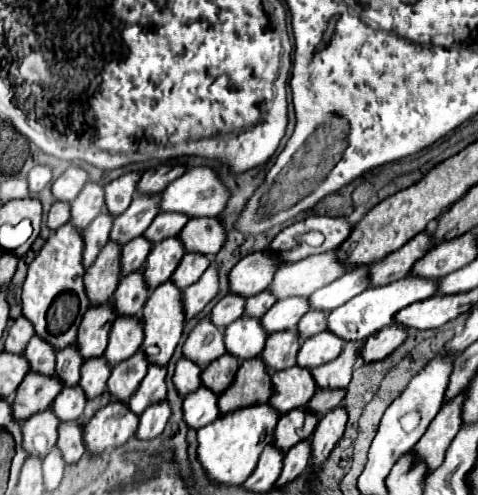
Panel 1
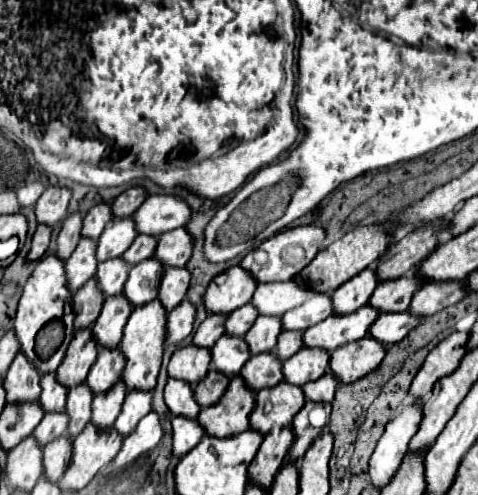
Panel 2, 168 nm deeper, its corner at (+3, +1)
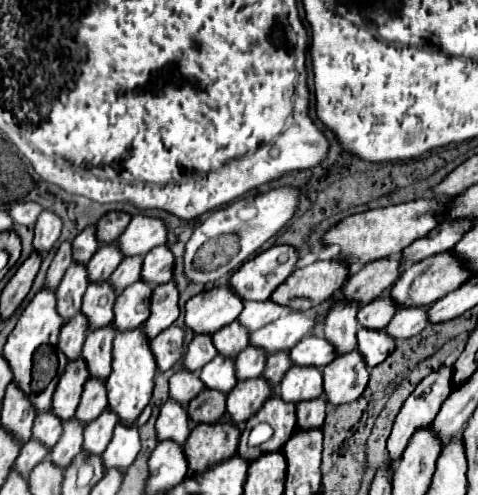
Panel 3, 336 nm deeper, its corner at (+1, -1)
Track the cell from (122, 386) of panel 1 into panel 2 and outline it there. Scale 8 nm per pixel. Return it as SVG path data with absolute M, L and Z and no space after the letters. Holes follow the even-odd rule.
M118 381L108 393L100 393L92 401L92 419L90 423L98 429L110 429L122 409L126 397L124 385Z

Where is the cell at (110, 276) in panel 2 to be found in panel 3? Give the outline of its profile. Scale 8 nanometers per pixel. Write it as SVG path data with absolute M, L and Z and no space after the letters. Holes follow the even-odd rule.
M110 281L88 285L86 295L82 299L82 313L86 313L92 329L112 323L114 301L116 301L116 289Z

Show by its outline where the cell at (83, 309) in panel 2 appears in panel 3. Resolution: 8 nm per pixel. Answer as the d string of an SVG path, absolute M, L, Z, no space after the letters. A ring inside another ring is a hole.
M80 311L76 313L64 327L62 327L62 335L58 341L58 349L68 357L68 359L78 359L84 339L86 339L86 331L88 331L90 323L88 317Z

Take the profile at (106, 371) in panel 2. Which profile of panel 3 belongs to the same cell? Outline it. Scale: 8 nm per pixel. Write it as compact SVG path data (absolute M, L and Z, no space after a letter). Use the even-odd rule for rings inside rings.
M98 377L88 379L84 385L84 393L82 393L82 401L78 405L76 417L82 423L94 421L106 409L106 395L108 395L108 389L104 379L98 379Z

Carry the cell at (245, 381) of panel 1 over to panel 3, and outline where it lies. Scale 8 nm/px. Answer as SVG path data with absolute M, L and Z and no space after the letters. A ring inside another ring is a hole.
M234 421L222 423L198 423L186 441L186 457L190 459L190 471L204 471L212 463L224 461L238 451L240 427Z

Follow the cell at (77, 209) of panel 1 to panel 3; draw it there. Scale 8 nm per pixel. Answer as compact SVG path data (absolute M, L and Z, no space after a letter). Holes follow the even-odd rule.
M64 241L64 243L58 247L58 251L56 251L54 259L52 259L52 265L50 265L50 269L48 269L48 277L46 277L46 285L48 285L48 287L56 289L58 283L60 283L60 279L62 279L62 275L64 275L66 269L72 265L74 259L72 259L70 251L72 251L72 243L70 243L70 241Z

